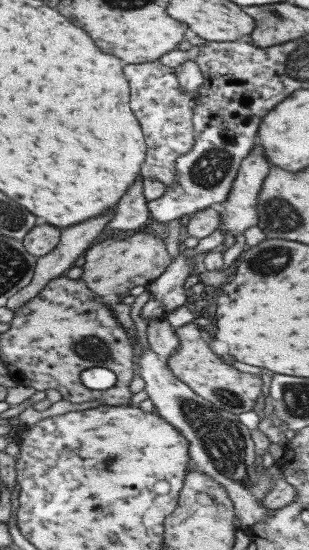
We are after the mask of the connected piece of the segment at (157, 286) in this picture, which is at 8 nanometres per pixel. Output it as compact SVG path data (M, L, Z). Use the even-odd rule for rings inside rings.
M181 252L169 260L165 271L144 286L148 300L140 308L140 316L148 321L164 319L167 313L184 304L187 296L184 295L183 285L189 277L191 264L195 264L194 256L188 260Z

